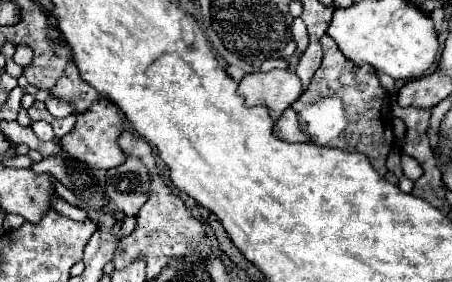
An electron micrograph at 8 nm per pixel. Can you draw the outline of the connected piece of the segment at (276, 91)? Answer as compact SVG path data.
M273 69L269 73L249 73L243 77L243 81L239 83L239 93L245 97L245 105L247 107L255 107L255 105L265 105L269 109L269 113L273 115L273 119L277 121L281 117L281 113L291 107L299 95L303 93L303 85L299 81L299 77L289 71L289 69Z

